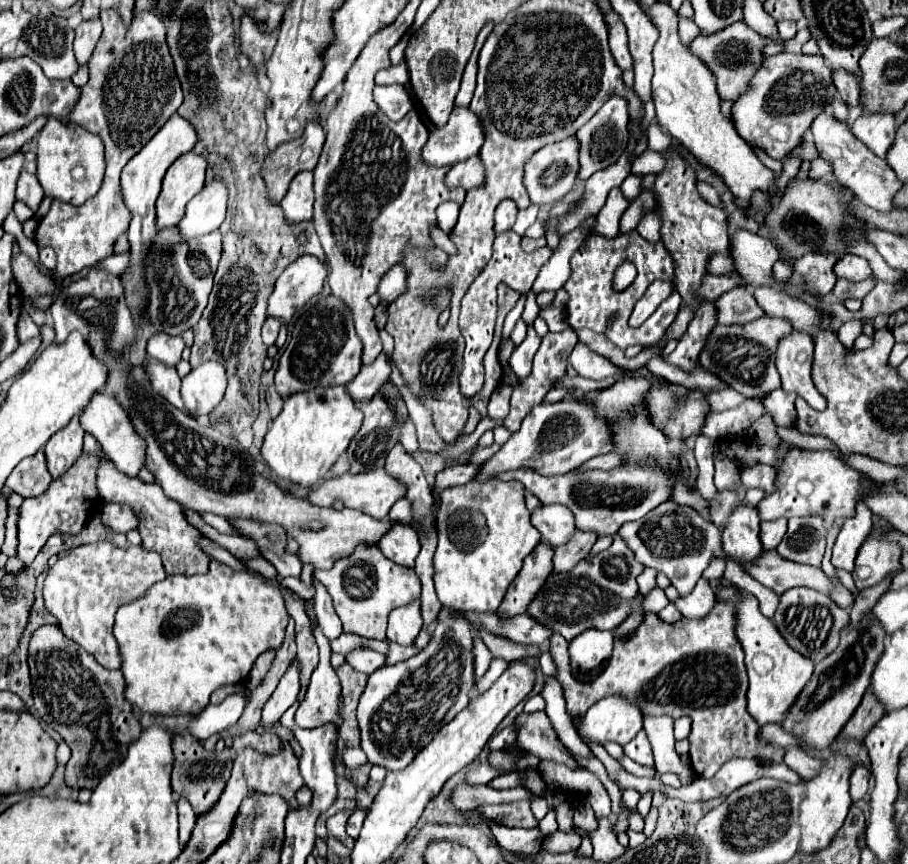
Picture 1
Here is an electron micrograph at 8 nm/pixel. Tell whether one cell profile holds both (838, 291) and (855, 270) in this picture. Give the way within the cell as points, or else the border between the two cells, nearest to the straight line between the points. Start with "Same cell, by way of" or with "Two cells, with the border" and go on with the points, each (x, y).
Two cells, with the border (838, 278), (848, 279), (856, 282), (873, 280), (874, 285)

